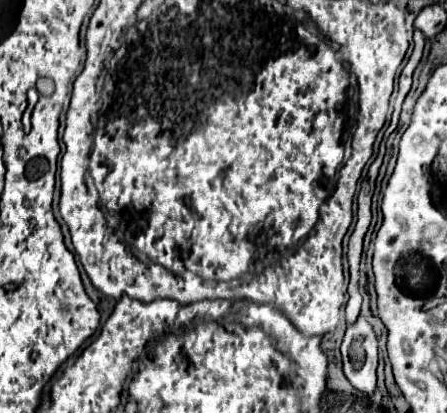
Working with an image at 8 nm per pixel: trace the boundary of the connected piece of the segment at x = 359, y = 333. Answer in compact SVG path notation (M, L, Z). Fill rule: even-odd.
M359 317L355 325L347 327L341 355L347 381L355 389L371 395L377 387L377 337L363 317Z

